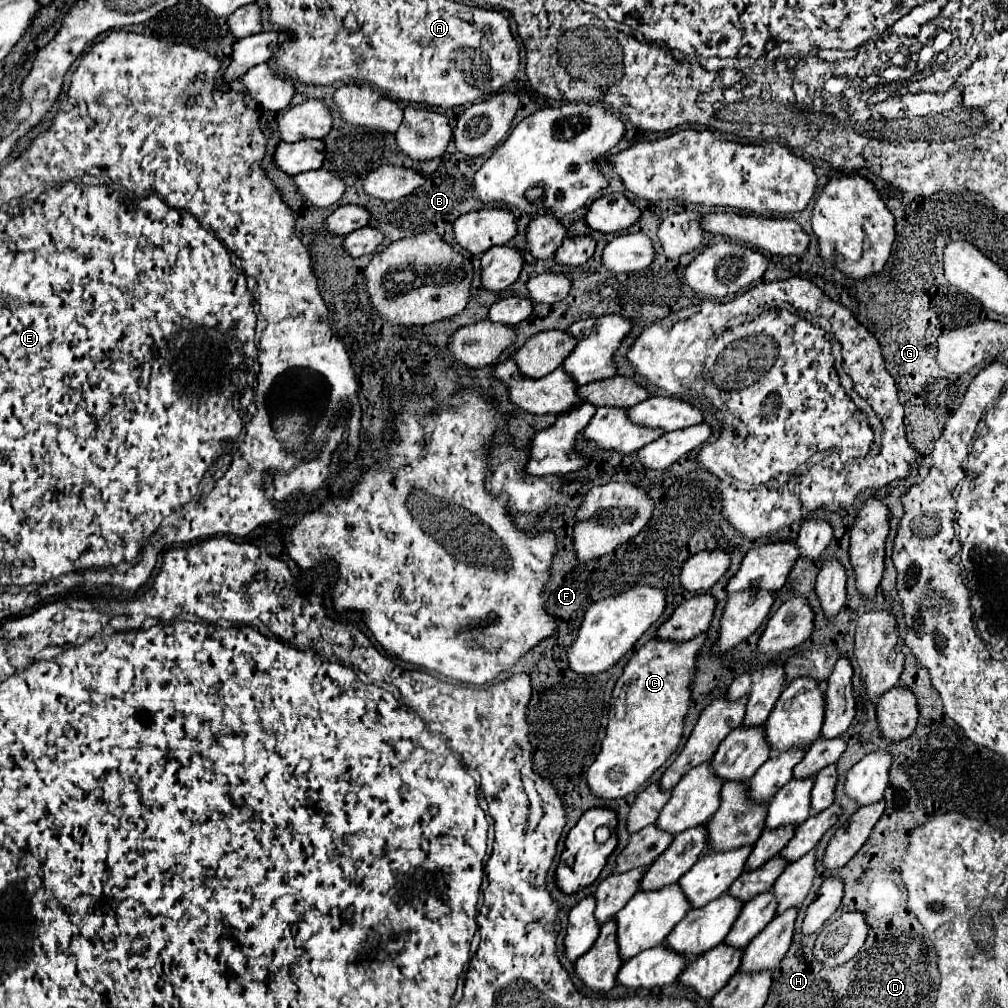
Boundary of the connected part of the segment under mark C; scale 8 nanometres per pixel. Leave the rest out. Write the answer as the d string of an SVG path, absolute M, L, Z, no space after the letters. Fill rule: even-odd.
M705 634L683 644L651 640L627 662L623 676L613 688L613 696L625 690L625 718L613 718L607 724L601 752L587 770L587 786L595 798L607 802L635 792L675 752L689 708L695 654L703 646L703 640ZM629 728L633 728L633 734Z

